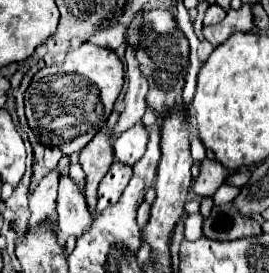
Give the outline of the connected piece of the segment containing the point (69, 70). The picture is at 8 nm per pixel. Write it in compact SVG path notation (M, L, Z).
M83 43L79 49L67 53L61 65L43 67L33 75L25 91L27 123L43 147L57 147L61 149L63 155L79 153L79 149L83 149L83 145L87 145L87 141L91 141L91 137L95 137L95 133L105 125L107 117L113 111L113 103L121 93L121 87L123 87L123 63L117 57L117 53L93 43Z

